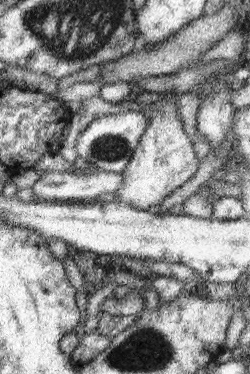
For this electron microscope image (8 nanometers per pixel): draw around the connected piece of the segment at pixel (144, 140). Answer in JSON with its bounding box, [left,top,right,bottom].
[113,92,200,211]

